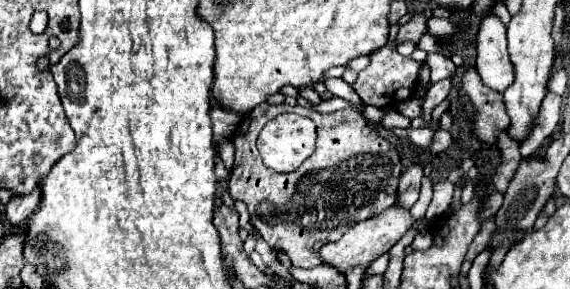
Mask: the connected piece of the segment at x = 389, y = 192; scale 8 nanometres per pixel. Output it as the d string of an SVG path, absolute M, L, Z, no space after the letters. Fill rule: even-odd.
M261 103L243 117L233 135L233 145L235 165L229 179L231 197L241 199L247 205L253 225L259 229L267 245L275 251L287 253L297 267L319 265L321 257L319 251L313 249L315 243L341 239L341 235L345 235L345 231L357 221L375 217L397 201L397 195L393 193L397 193L403 171L399 153L385 137L369 129L363 115L353 107L321 115L299 105ZM287 111L313 119L317 127L317 149L299 169L277 173L263 165L255 141L267 121Z

